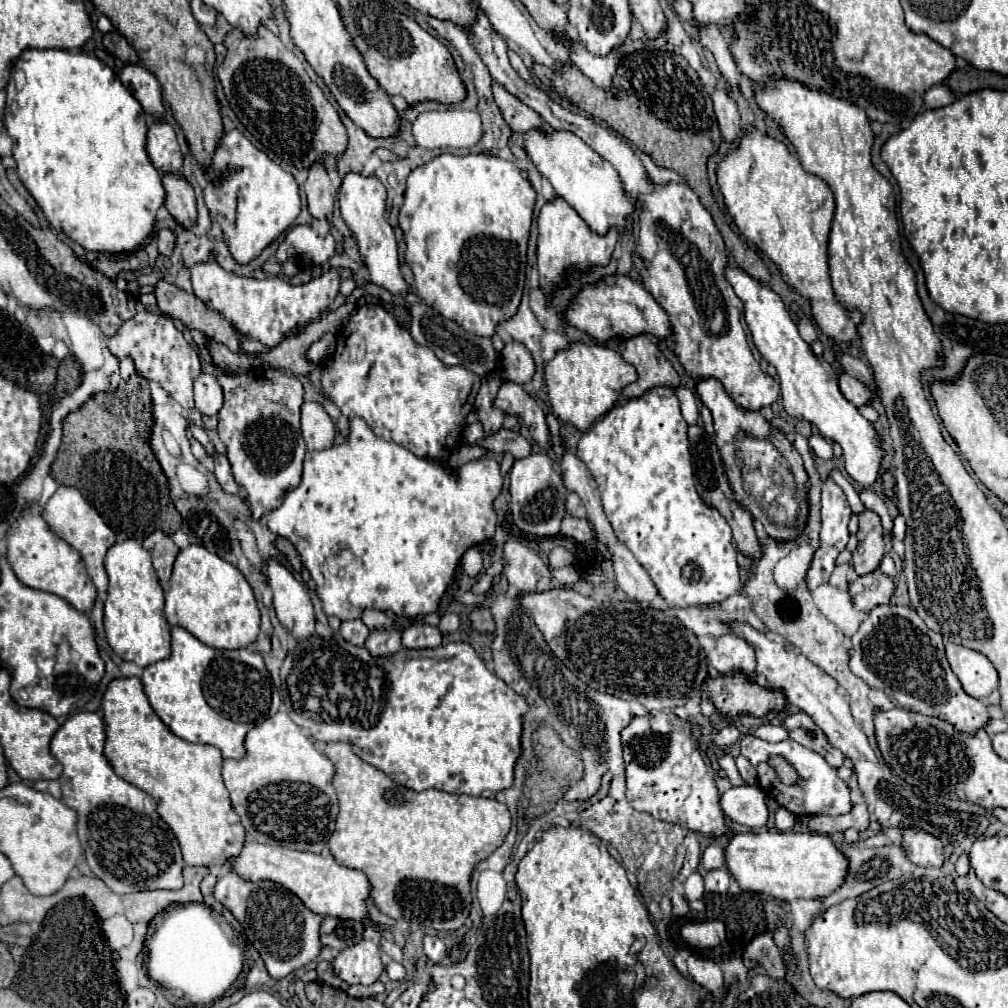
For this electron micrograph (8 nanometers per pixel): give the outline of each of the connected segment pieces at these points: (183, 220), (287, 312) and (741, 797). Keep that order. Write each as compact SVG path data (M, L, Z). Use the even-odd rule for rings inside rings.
M163 174L163 186L167 190L165 208L171 212L171 216L185 228L195 226L197 210L193 186L181 174Z
M211 260L195 264L191 268L191 282L195 296L209 310L223 314L223 318L233 322L239 332L245 332L247 336L271 348L277 346L287 334L291 334L291 330L299 330L309 322L319 320L339 294L341 278L337 268L329 268L319 278L293 286L283 278L265 278L265 280L241 278L233 272L223 270L215 260Z
M735 786L721 796L723 812L737 824L763 828L769 818L765 792L759 786Z

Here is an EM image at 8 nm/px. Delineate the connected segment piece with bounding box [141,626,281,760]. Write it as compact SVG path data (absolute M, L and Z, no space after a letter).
M181 626L171 628L171 656L149 664L141 682L153 710L175 736L217 746L223 758L243 758L245 734L273 716L281 704L281 696L259 652L247 648L217 650L199 642Z

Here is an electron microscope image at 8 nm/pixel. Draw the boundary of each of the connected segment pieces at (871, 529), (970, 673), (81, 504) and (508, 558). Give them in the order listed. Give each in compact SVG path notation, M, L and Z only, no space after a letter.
M863 510L859 514L859 530L857 530L857 548L853 550L853 568L859 576L875 572L885 554L883 544L883 528L881 518L873 510Z
M947 642L945 650L955 676L969 696L987 698L999 686L997 670L987 656L953 642Z
M59 486L57 492L47 500L47 506L43 510L43 520L61 540L65 540L73 550L79 552L79 556L83 558L87 572L89 572L93 584L97 586L99 594L105 594L107 574L103 568L103 558L105 558L107 550L115 544L115 534L101 520L101 516L95 512L95 508L83 498L83 494L79 490L75 490L71 486Z
M509 538L503 546L505 554L505 576L511 586L515 586L519 592L533 592L539 578L549 576L549 566L543 562L543 558L531 550L529 546L521 544L519 540Z

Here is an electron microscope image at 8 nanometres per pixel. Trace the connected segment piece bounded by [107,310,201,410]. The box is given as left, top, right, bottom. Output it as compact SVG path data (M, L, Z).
M139 310L133 318L123 322L115 336L109 338L107 346L111 354L119 360L133 358L135 370L141 376L143 372L151 372L151 378L159 382L161 388L185 410L193 408L193 382L201 374L201 360L197 348L185 338L185 334L171 318L155 310Z

